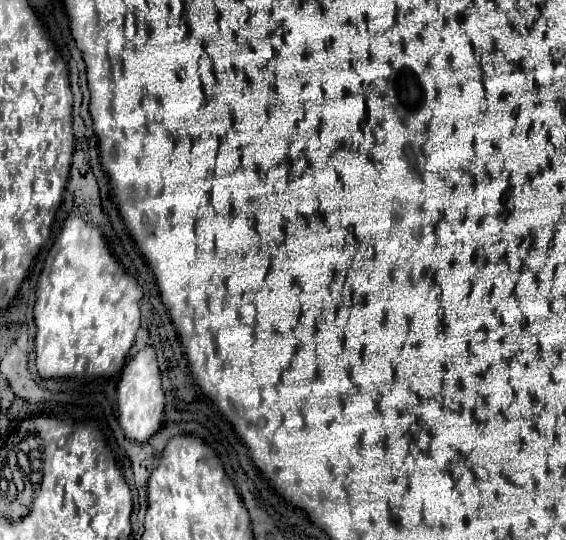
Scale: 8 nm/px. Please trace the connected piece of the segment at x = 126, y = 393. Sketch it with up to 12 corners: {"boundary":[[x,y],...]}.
{"boundary":[[154,348],[122,370],[118,422],[144,444],[162,426],[164,390]]}

